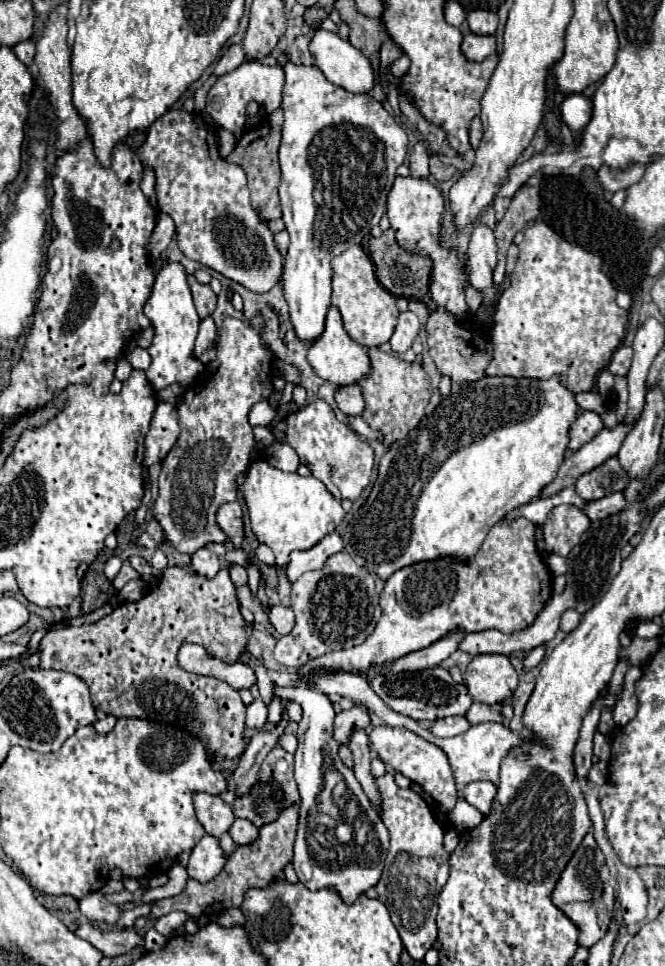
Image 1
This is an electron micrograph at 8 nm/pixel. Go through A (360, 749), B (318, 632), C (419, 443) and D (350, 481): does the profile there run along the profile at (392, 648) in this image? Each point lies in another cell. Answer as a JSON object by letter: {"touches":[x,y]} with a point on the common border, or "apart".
{"A":"apart","B":{"touches":[351,646]},"C":{"touches":[451,555]},"D":"apart"}

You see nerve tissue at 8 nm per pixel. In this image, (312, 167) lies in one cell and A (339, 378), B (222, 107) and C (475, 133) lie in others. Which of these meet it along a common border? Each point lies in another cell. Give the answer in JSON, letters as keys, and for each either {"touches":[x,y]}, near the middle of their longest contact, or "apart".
{"A":{"touches":[322,331]},"B":{"touches":[283,86]},"C":"apart"}

